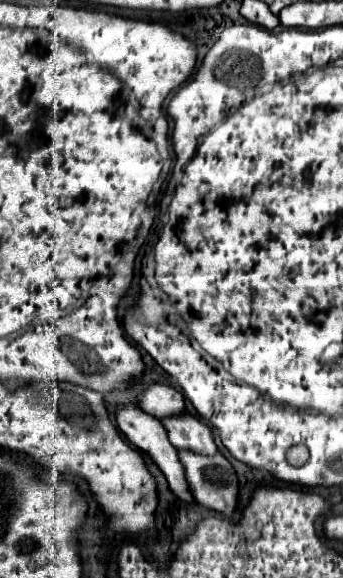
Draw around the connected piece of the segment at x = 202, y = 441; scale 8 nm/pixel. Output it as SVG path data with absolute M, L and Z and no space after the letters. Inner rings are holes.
M187 411L173 415L173 417L163 417L161 423L167 429L169 441L175 447L199 451L199 453L205 453L205 455L217 453L217 445L211 437L209 427L203 421L199 421L197 417L189 415Z

